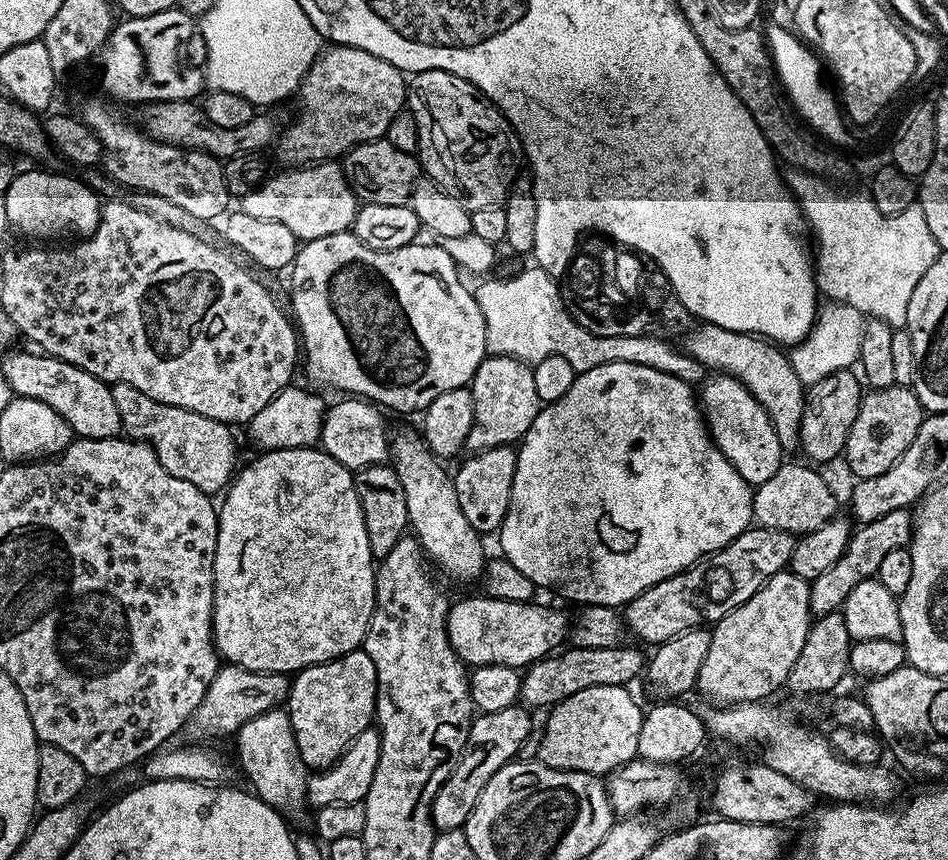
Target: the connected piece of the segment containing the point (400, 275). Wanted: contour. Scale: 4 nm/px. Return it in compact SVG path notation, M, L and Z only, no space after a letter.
M349 230L301 243L290 265L291 315L317 374L326 383L341 388L341 393L396 412L419 413L438 394L471 385L473 374L488 352L482 310L470 288L460 281L455 261L439 243L420 243L383 252L366 246Z

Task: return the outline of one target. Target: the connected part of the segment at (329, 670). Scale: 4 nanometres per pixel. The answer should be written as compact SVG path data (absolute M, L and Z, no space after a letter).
M348 652L337 660L327 660L324 664L315 664L302 668L291 677L286 711L294 726L294 738L298 742L298 754L302 754L302 762L309 770L331 768L346 751L373 723L376 714L376 671L374 662L363 652Z

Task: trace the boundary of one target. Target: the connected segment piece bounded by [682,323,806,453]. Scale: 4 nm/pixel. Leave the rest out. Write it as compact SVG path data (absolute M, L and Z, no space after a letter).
M701 323L693 327L692 331L683 337L683 351L704 365L705 369L717 368L717 373L732 376L740 381L748 393L764 407L774 430L778 434L778 442L785 453L796 452L800 447L800 416L804 412L804 398L806 388L800 384L797 374L789 364L789 357L775 343L767 342L759 336L750 336L747 332L735 332L726 330L722 326Z

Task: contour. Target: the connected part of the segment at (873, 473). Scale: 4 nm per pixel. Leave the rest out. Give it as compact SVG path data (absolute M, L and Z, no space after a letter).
M893 386L869 391L861 399L858 418L854 418L854 426L850 426L842 453L842 460L848 463L853 477L856 480L869 480L878 478L878 474L886 474L886 470L890 470L890 466L894 466L894 462L906 454L910 442L914 442L925 415L924 407L911 387Z

